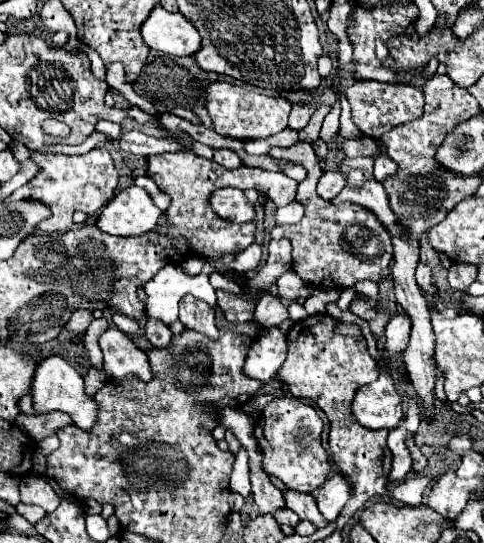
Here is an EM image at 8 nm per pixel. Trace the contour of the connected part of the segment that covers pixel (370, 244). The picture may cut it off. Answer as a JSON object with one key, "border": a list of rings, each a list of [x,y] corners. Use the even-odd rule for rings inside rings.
{"border":[[[298,141],[288,149],[274,147],[270,149],[270,155],[306,169],[306,179],[300,181],[296,187],[296,201],[304,207],[302,221],[296,225],[274,227],[270,233],[272,239],[288,239],[292,243],[294,271],[308,285],[324,289],[346,289],[362,279],[370,279],[376,283],[384,281],[390,273],[392,243],[390,233],[386,231],[386,227],[382,227],[378,217],[370,209],[356,203],[340,203],[336,207],[328,205],[324,209],[324,199],[314,193],[323,171],[310,143]]]}

